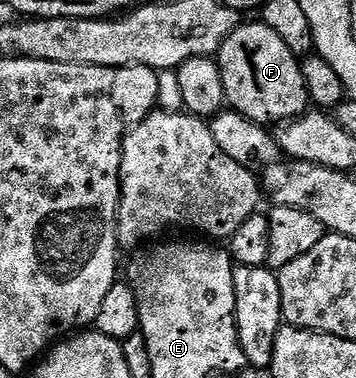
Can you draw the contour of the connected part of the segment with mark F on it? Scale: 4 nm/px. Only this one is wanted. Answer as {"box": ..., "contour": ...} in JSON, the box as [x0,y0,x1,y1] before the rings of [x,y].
{"box":[217,19,311,127],"contour":[[[255,19],[252,25],[240,23],[220,47],[217,60],[221,71],[221,83],[225,83],[227,105],[234,112],[245,115],[250,121],[264,127],[271,127],[274,121],[286,123],[308,112],[311,96],[305,87],[305,75],[300,58],[295,57],[293,51],[289,51],[284,41],[274,31],[269,31],[269,27],[264,25],[262,20]]]}

